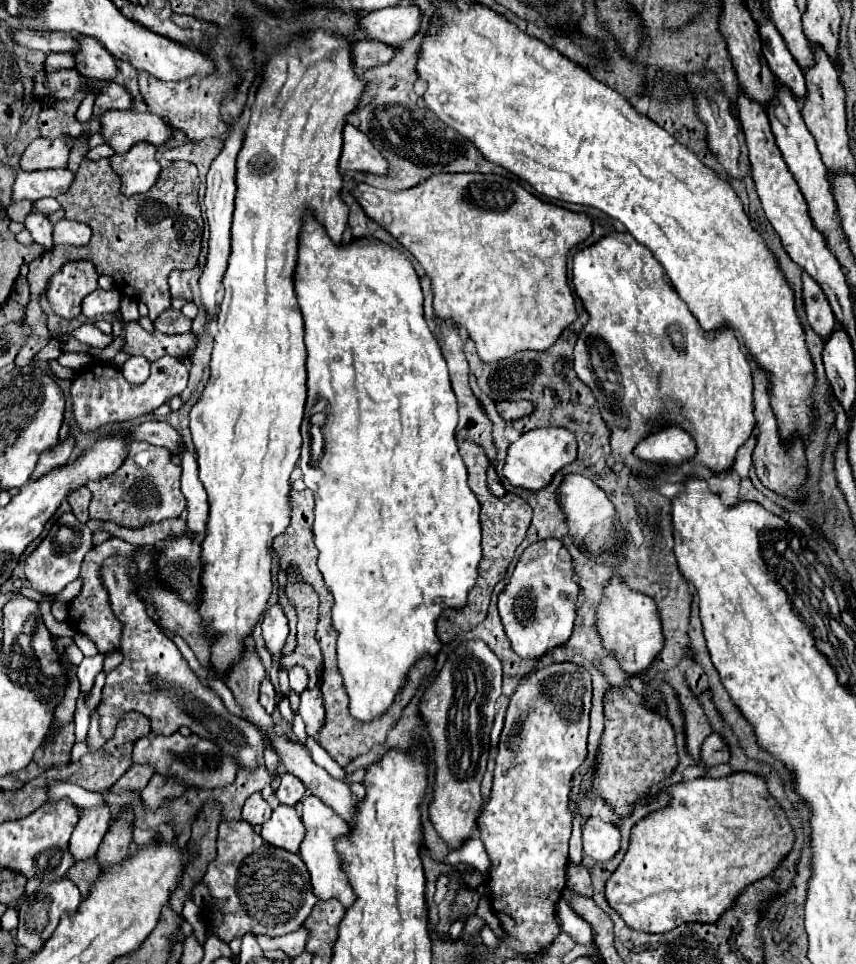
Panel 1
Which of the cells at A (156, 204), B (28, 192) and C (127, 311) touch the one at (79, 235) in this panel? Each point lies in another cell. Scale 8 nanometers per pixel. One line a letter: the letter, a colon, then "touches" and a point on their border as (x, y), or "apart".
A: touches (79, 222)
B: apart
C: apart

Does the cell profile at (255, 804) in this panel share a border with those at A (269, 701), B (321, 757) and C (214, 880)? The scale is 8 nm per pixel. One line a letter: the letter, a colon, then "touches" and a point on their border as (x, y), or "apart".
A: apart
B: apart
C: touches (247, 822)

